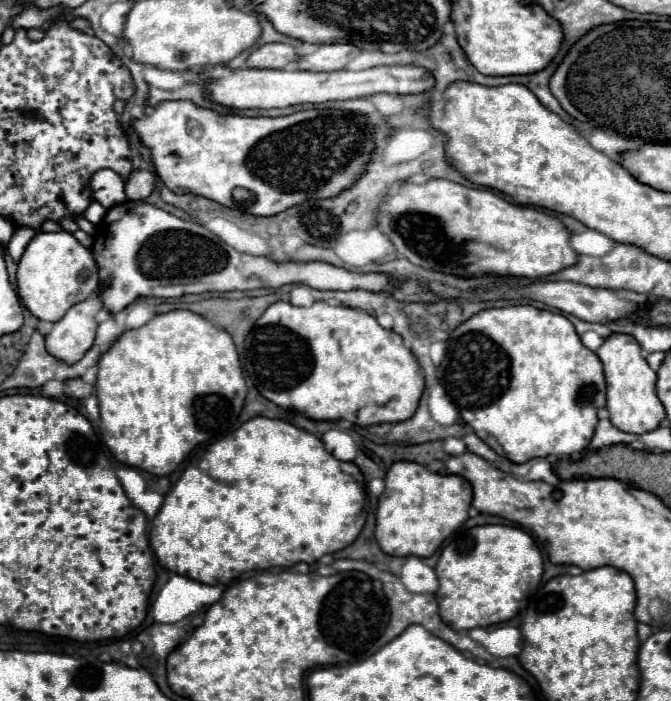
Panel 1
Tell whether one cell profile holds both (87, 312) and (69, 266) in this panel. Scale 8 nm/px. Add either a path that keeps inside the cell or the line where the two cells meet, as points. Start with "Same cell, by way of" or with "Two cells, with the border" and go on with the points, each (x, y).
Two cells, with the border (50, 325), (61, 320), (71, 306), (75, 306), (75, 304), (79, 304), (83, 300), (88, 300), (100, 289)

